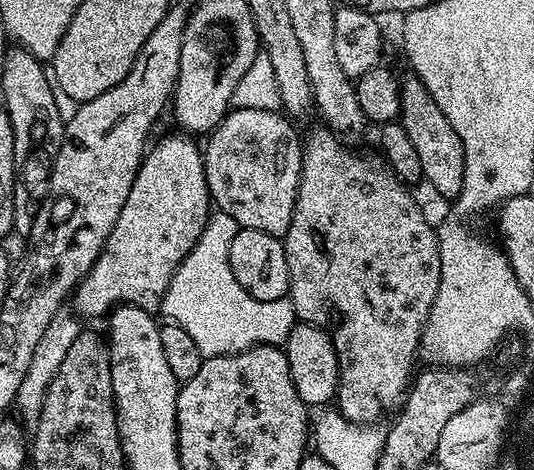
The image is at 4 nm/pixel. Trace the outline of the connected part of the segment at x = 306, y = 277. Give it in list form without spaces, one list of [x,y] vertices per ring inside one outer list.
[[[320,127],[321,129],[313,129],[309,133],[309,138],[304,138],[303,148],[301,150],[301,178],[298,179],[298,191],[297,198],[294,201],[293,218],[290,221],[290,226],[287,227],[287,231],[283,236],[283,244],[285,246],[285,258],[287,259],[287,271],[289,272],[289,291],[287,299],[295,307],[297,312],[298,322],[314,325],[320,329],[326,329],[331,334],[333,339],[333,346],[335,347],[335,355],[339,359],[339,383],[337,384],[337,396],[335,398],[336,408],[347,418],[349,421],[354,421],[356,425],[368,425],[370,423],[380,422],[380,417],[392,407],[393,404],[396,406],[398,402],[405,397],[407,390],[411,385],[411,378],[414,376],[415,368],[413,364],[416,363],[417,357],[419,361],[419,350],[421,348],[421,333],[425,329],[425,324],[429,318],[429,312],[431,307],[435,303],[435,295],[439,291],[439,279],[441,278],[441,264],[439,263],[439,243],[437,242],[437,230],[429,221],[425,218],[425,213],[421,210],[421,205],[412,197],[410,186],[402,185],[401,180],[396,177],[390,170],[388,165],[385,164],[384,160],[378,159],[376,156],[364,157],[361,153],[352,153],[348,149],[346,142],[342,140],[338,134],[334,133],[332,129],[328,127]]]

